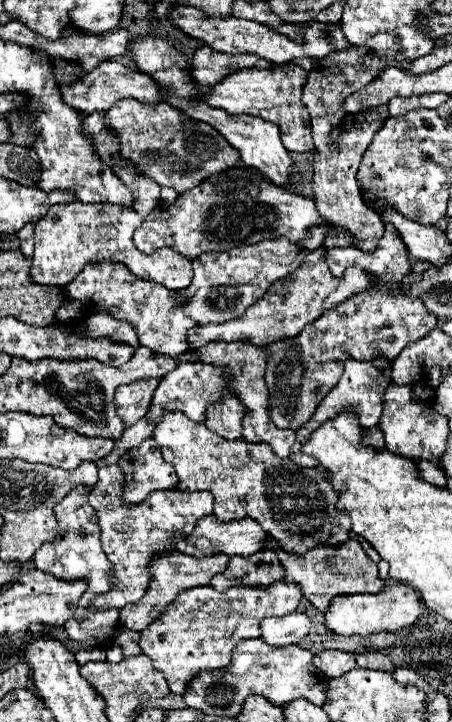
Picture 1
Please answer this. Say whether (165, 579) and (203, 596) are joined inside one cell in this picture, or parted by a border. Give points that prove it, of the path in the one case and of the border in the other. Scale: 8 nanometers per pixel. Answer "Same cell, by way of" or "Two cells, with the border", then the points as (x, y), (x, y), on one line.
Two cells, with the border (142, 632), (146, 629), (146, 626), (151, 625), (155, 619), (158, 619), (181, 593), (193, 587), (210, 585)

